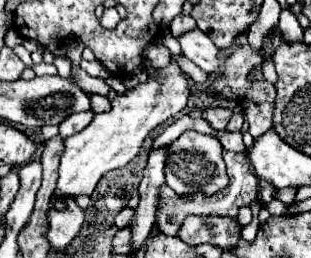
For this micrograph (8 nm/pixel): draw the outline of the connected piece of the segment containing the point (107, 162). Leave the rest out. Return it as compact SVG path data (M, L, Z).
M171 61L171 65L159 73L163 77L161 83L149 79L145 85L137 85L125 95L117 95L111 101L113 109L109 113L97 113L91 125L87 125L87 129L65 139L57 189L51 195L51 205L55 209L63 211L67 207L67 199L77 199L79 195L91 195L103 173L125 167L139 153L141 143L149 135L149 131L171 119L173 115L177 115L187 105L189 89L187 81L181 77L179 65Z

